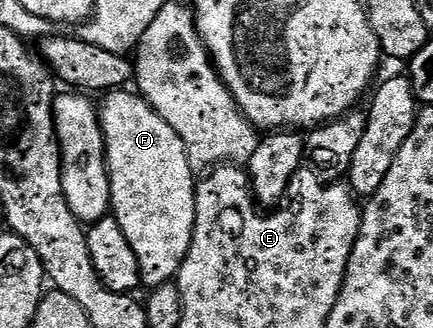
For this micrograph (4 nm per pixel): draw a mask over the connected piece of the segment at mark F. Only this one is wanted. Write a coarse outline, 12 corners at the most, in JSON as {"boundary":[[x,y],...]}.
{"boundary":[[128,88],[99,116],[141,283],[179,275],[198,182],[178,132]]}

